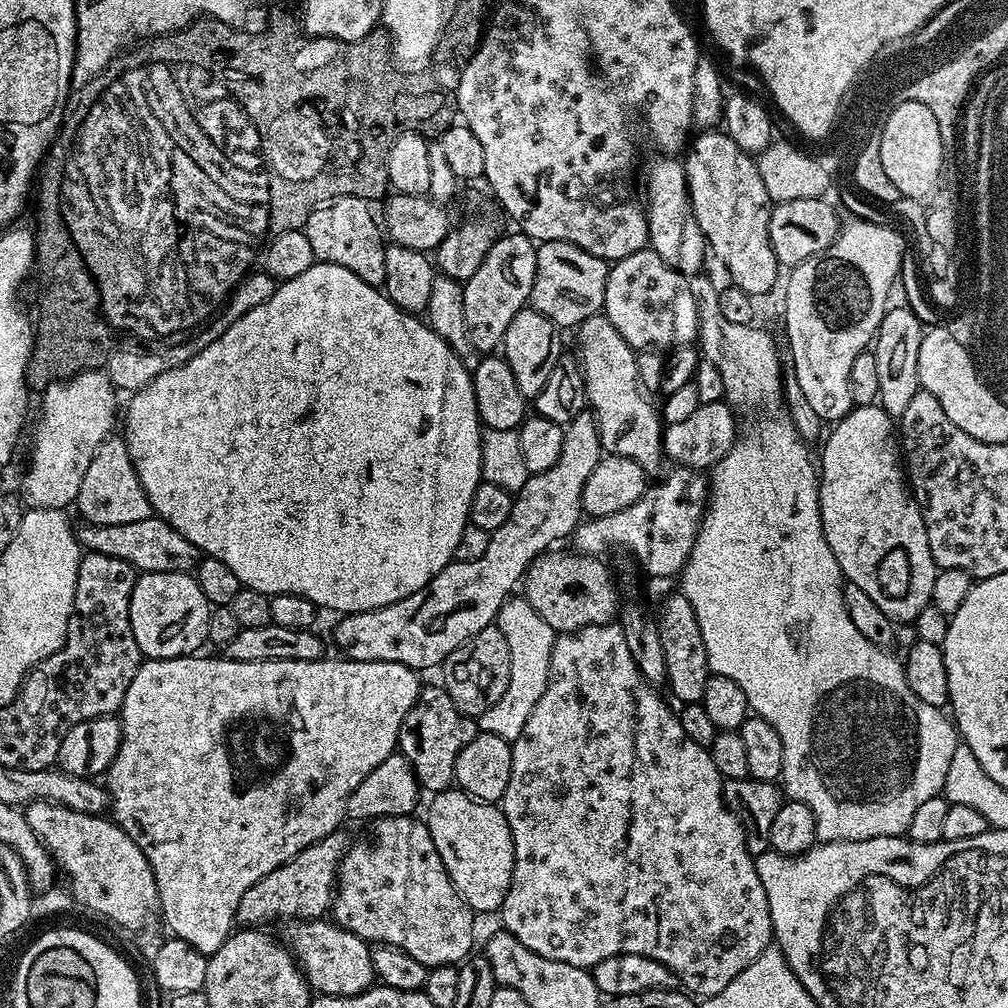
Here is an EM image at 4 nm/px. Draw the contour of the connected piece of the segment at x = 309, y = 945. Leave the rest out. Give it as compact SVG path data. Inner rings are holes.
M328 918L302 920L291 925L287 947L304 973L308 987L322 996L353 996L373 987L376 971L368 941Z

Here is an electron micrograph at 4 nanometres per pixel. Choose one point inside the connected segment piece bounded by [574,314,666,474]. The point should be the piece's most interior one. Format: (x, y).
(628, 427)

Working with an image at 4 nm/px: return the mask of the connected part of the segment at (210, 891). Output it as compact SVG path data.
M193 654L190 656L170 658L169 660L145 659L143 663L141 663L139 670L134 674L134 678L126 690L126 698L122 702L122 706L118 713L118 719L120 721L120 745L118 746L118 754L106 773L106 791L110 797L111 819L116 821L116 824L123 832L130 834L130 838L134 838L134 846L138 846L138 850L142 850L142 854L146 854L146 862L150 862L150 870L154 870L154 880L158 886L158 894L160 895L159 915L162 917L162 920L164 916L165 922L168 923L168 928L170 930L168 932L171 933L173 937L185 940L190 946L196 948L197 951L203 954L211 954L218 951L234 932L238 902L242 902L242 894L246 894L246 890L250 890L250 886L254 886L254 882L266 878L266 874L270 874L270 870L278 870L278 866L290 862L290 858L294 858L302 850L306 850L306 846L310 846L314 842L326 838L330 833L337 831L337 829L343 825L340 823L345 823L346 802L350 798L350 794L354 794L354 790L358 790L358 782L362 782L362 778L366 778L366 774L370 774L370 770L374 770L374 766L378 766L378 762L386 762L386 758L397 751L400 738L400 727L406 718L406 714L410 710L410 706L414 706L414 702L418 698L418 694L422 687L422 681L416 677L419 676L417 669L408 668L404 664L392 661L358 661L349 658L328 660L329 658L321 658L319 660L238 662L237 660L221 658L219 655L217 655L218 657L204 655L205 654Z

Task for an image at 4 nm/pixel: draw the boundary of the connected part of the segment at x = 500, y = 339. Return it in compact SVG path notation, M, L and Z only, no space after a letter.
M519 230L501 234L494 246L482 258L482 266L464 285L464 309L470 342L481 354L492 354L504 343L504 335L514 322L514 314L521 312L530 301L530 290L534 286L537 245Z

